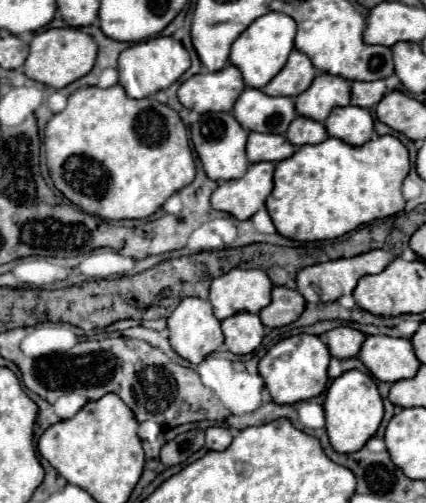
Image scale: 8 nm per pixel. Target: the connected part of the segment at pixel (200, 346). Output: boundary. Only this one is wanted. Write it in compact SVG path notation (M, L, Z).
M185 297L177 305L177 309L169 315L167 319L167 329L169 329L169 341L171 347L187 361L193 365L201 363L207 355L217 351L223 345L223 333L221 333L221 321L215 317L213 307L207 299L199 297Z

